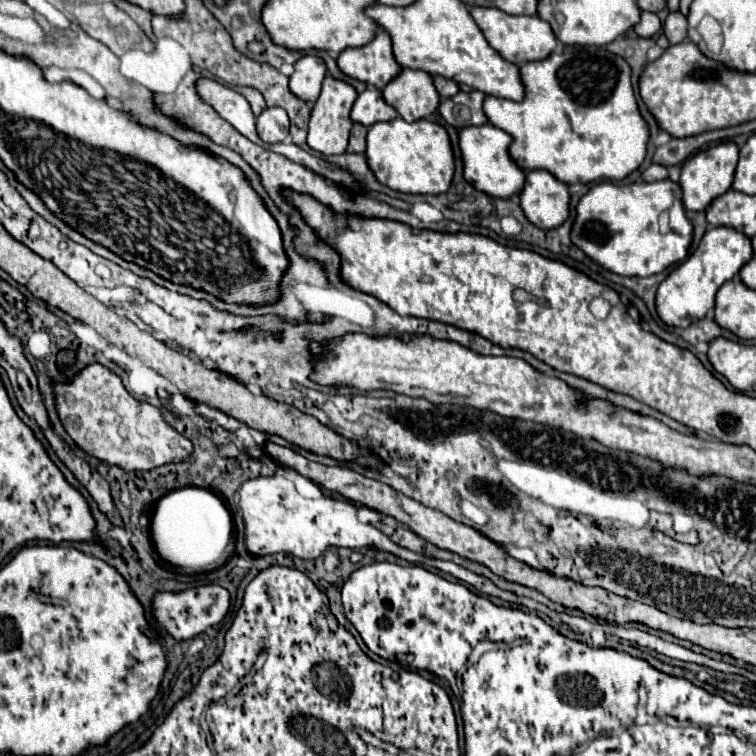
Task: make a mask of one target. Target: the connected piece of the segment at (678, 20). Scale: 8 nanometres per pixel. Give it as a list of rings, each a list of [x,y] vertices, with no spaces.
[[[671,12],[663,26],[663,34],[671,44],[683,42],[687,38],[687,18],[681,12]]]

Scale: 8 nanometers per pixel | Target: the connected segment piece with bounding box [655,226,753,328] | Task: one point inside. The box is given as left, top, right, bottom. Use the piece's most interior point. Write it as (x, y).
(688, 293)

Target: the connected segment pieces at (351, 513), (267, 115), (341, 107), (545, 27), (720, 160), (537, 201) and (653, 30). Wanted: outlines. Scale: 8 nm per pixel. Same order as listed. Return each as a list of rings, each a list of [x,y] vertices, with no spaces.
[[[275,474],[275,476],[269,476],[269,478],[247,480],[241,486],[239,506],[241,506],[243,522],[245,522],[245,544],[247,544],[247,550],[251,554],[255,554],[255,556],[267,556],[267,554],[285,552],[285,554],[293,554],[293,556],[303,558],[303,560],[315,560],[315,558],[323,556],[323,552],[327,548],[365,548],[365,546],[369,546],[369,548],[375,548],[375,550],[383,550],[383,552],[395,554],[395,556],[399,556],[399,558],[403,558],[407,562],[413,562],[413,564],[423,564],[423,566],[429,566],[429,568],[439,568],[439,570],[455,576],[457,580],[471,584],[473,588],[477,588],[483,594],[497,596],[497,598],[501,598],[505,602],[511,602],[511,604],[527,606],[529,610],[535,610],[535,612],[545,612],[551,618],[557,616],[573,632],[581,632],[581,618],[571,618],[567,614],[551,612],[549,608],[537,604],[531,598],[521,598],[521,596],[515,596],[511,592],[505,592],[505,590],[497,588],[491,580],[487,580],[487,578],[483,578],[479,574],[473,574],[471,570],[467,570],[467,568],[463,568],[463,566],[459,566],[455,562],[427,558],[423,554],[415,554],[415,552],[411,552],[407,548],[401,548],[401,546],[393,544],[375,526],[371,526],[371,524],[359,524],[359,520],[357,520],[357,508],[351,502],[333,500],[333,498],[317,498],[317,500],[303,498],[295,490],[295,486],[289,480],[285,480],[283,476],[277,476]]]
[[[267,108],[257,118],[257,132],[265,144],[283,142],[289,134],[289,116],[283,108]]]
[[[325,76],[323,80],[323,90],[321,90],[321,96],[317,98],[315,106],[313,106],[313,112],[311,112],[311,120],[309,120],[309,134],[307,134],[307,144],[329,156],[329,154],[343,154],[347,150],[347,140],[349,140],[349,132],[351,132],[351,126],[353,126],[353,120],[351,120],[351,106],[353,102],[357,100],[357,90],[343,82],[343,80],[337,80],[333,76]]]
[[[471,6],[469,12],[477,22],[477,26],[481,28],[481,32],[485,34],[487,42],[509,62],[525,64],[531,60],[543,60],[555,50],[557,38],[549,28],[549,24],[539,16],[511,16],[501,12],[499,8],[485,8],[485,6]]]
[[[719,142],[687,158],[687,162],[681,168],[681,178],[679,178],[685,210],[705,210],[717,196],[725,194],[733,184],[737,160],[739,160],[739,148],[735,142]]]
[[[545,170],[527,172],[521,192],[525,216],[539,228],[557,228],[569,218],[569,186]]]
[[[641,12],[641,20],[639,20],[639,24],[635,26],[637,36],[651,38],[651,36],[655,36],[659,30],[661,30],[659,18],[657,18],[655,14],[651,14],[651,12]]]

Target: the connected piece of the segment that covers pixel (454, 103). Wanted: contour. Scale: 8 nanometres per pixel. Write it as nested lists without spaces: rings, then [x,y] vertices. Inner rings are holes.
[[[479,90],[459,92],[447,100],[441,100],[439,112],[441,112],[443,120],[455,128],[487,124],[487,116],[483,112],[485,96],[487,94],[479,92]]]

